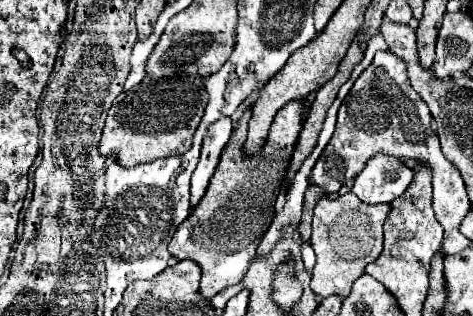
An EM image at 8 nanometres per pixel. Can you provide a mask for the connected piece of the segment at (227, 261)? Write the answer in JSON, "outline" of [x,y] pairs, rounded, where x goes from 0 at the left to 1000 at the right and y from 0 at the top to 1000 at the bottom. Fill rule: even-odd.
{"outline":[[[645,320],[607,326],[586,358],[556,472],[535,497],[518,497],[510,484],[522,434],[522,383],[531,377],[526,345],[514,358],[505,402],[493,415],[484,453],[467,484],[467,509],[455,535],[455,554],[446,560],[429,630],[374,718],[366,756],[357,763],[357,801],[370,820],[404,820],[416,826],[416,839],[425,845],[421,921],[429,946],[446,946],[463,921],[501,902],[526,851],[526,832],[539,813],[539,756],[548,769],[581,680],[577,649],[607,535],[607,478],[611,491],[619,484],[641,402],[641,326]]]}

